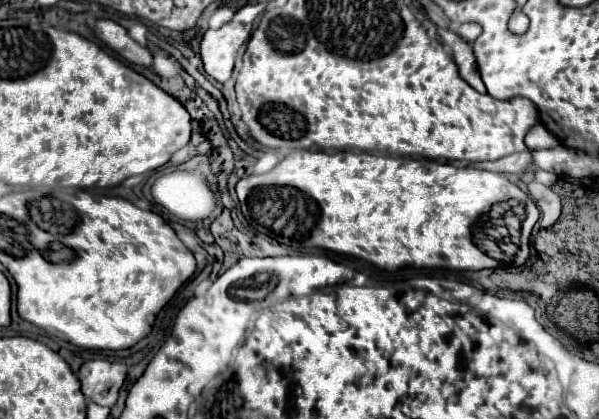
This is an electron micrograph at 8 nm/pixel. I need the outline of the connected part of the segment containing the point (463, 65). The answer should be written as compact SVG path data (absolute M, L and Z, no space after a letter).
M450 34L450 48L452 48L452 56L458 64L458 72L460 76L480 94L486 94L486 86L478 74L478 64L476 64L476 58L474 58L474 52L472 52L472 44L462 40L460 36L456 34Z

